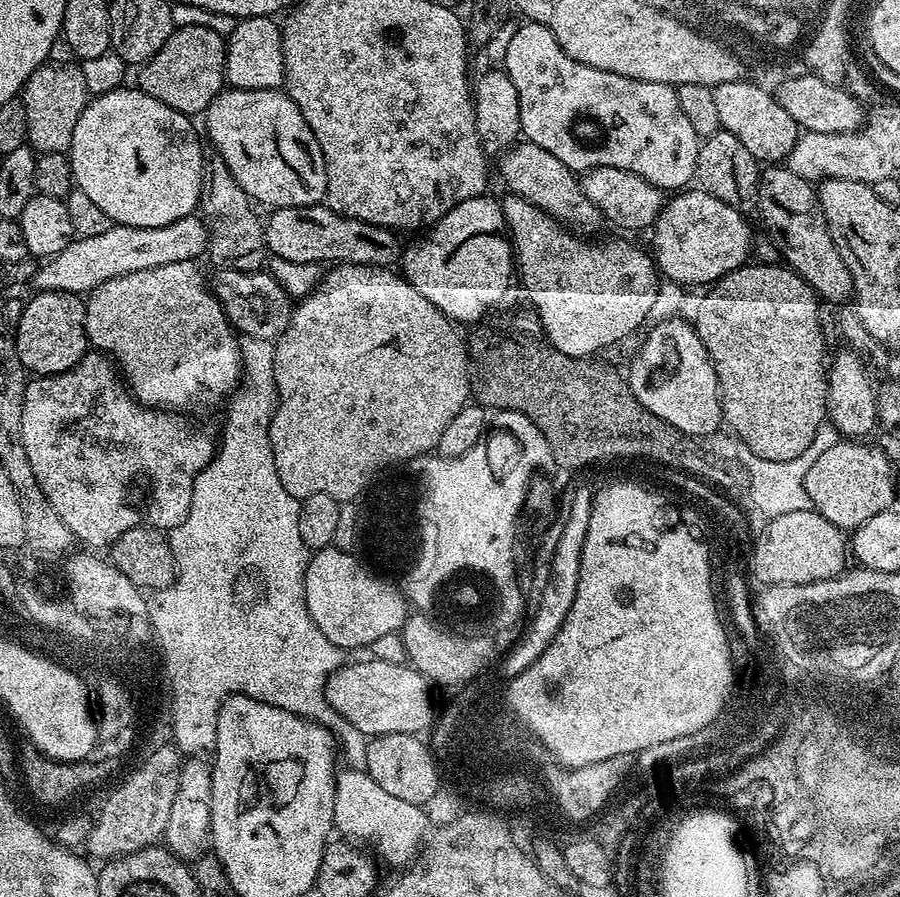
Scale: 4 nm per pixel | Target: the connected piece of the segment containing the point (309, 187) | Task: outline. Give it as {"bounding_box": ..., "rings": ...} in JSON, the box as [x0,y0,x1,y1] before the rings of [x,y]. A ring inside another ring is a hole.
{"bounding_box":[202,86,328,210],"rings":[[[228,86],[212,99],[208,109],[202,113],[203,120],[207,143],[209,140],[216,147],[215,155],[223,160],[238,186],[242,186],[244,193],[255,203],[260,202],[274,210],[308,208],[321,203],[327,197],[328,167],[324,161],[322,146],[318,146],[314,130],[310,130],[306,118],[302,118],[302,110],[290,99],[287,92],[279,88],[242,90]]]}

